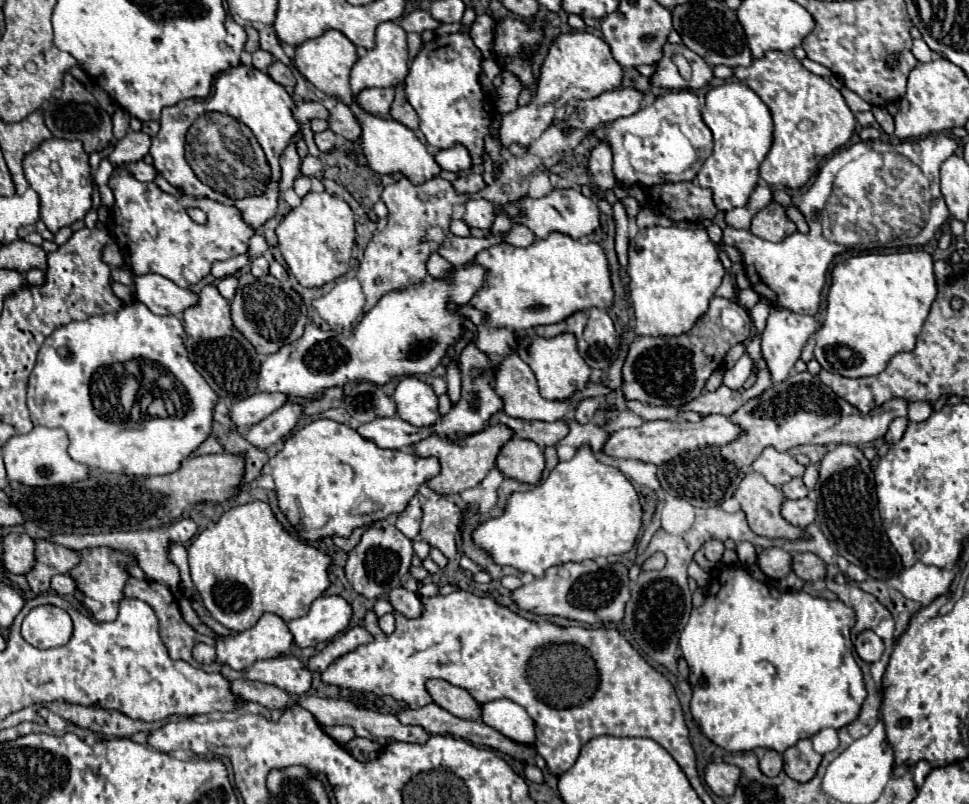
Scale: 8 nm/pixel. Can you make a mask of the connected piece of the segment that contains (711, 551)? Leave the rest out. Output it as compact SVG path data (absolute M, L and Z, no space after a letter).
M708 540L708 542L704 542L704 546L702 546L702 550L704 550L704 554L706 554L706 558L710 560L710 562L720 562L720 558L722 558L722 554L724 554L724 544L720 542L720 540Z

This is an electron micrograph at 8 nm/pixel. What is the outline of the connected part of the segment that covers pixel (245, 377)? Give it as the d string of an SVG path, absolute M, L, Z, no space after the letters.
M204 286L198 294L198 302L184 310L184 330L186 348L194 368L204 376L212 390L224 398L232 396L240 400L244 396L256 394L256 372L260 370L260 358L252 344L234 328L230 318L228 302L216 292L216 286Z

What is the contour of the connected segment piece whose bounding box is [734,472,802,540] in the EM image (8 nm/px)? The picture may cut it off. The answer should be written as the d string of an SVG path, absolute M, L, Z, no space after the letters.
M748 472L738 484L734 496L742 504L748 524L756 534L768 538L788 536L788 540L800 536L802 528L792 528L792 524L780 516L780 504L784 502L782 490L768 484L758 472Z

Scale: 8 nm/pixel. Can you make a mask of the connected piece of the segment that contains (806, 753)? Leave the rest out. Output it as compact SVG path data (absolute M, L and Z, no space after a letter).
M804 738L784 752L784 772L788 772L788 776L792 776L794 780L808 782L816 774L820 760L822 756L814 752L812 742Z

